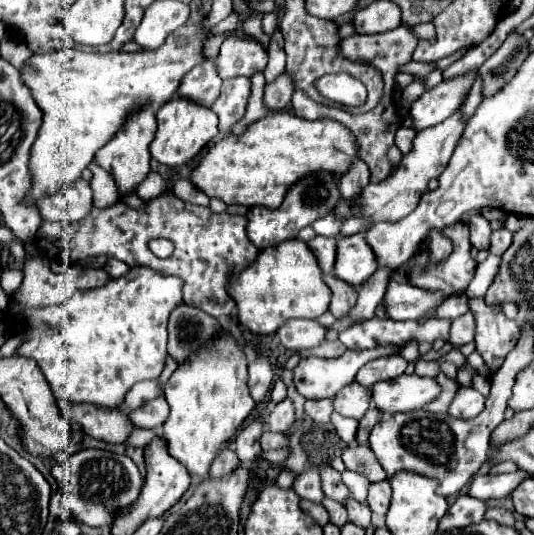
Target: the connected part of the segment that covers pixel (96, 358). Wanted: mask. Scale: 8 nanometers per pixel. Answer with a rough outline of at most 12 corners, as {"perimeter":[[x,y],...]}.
{"perimeter":[[131,269],[25,311],[57,399],[119,407],[165,367],[181,279]]}

